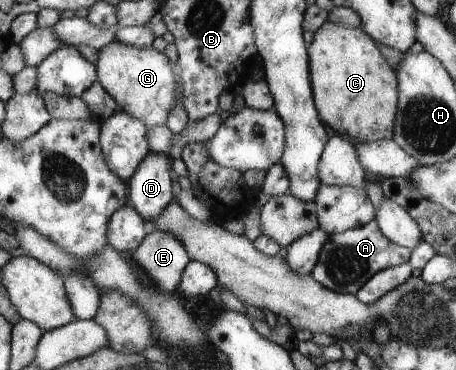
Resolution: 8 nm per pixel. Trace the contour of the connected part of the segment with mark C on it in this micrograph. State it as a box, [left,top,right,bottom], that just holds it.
[309,20,398,141]

